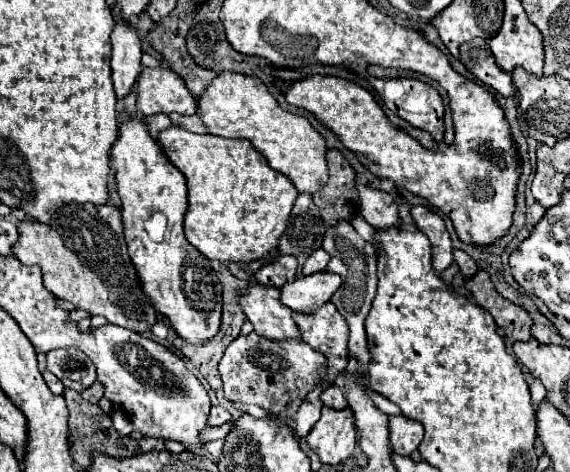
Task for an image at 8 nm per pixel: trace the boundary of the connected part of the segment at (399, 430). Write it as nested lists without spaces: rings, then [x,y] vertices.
[[[404,415],[390,417],[390,443],[394,453],[410,455],[412,451],[418,449],[422,437],[424,437],[422,423],[412,421]]]

